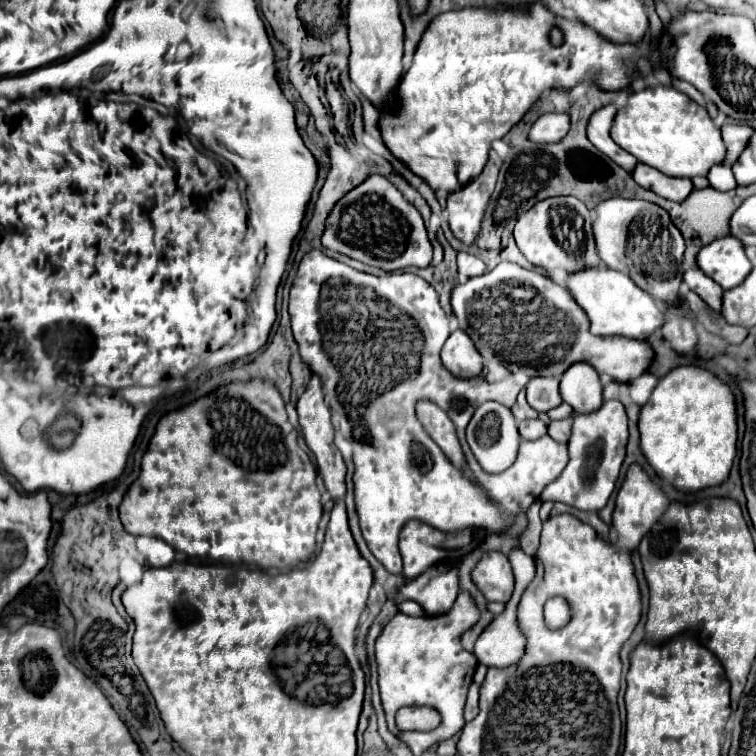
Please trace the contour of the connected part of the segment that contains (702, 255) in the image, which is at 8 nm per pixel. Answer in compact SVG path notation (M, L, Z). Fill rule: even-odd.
M733 236L719 238L713 244L705 246L697 254L697 264L723 290L739 286L753 268L743 250L743 244L739 244L739 240L735 240Z

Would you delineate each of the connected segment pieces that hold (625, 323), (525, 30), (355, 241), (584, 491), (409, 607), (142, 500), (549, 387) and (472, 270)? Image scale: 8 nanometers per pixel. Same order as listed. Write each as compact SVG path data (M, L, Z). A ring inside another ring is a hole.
M606 265L599 266L597 270L583 270L571 274L569 290L575 302L589 316L591 332L597 336L623 334L627 338L647 340L655 330L665 324L665 310L661 306L657 308L655 300L647 292L639 290L629 276L623 276L623 272L615 272Z
M535 2L531 6L529 12L519 12L519 10L507 10L505 6L501 8L463 8L463 10L455 10L455 12L445 12L445 14L439 14L431 24L429 28L425 30L417 50L415 50L415 56L413 56L413 64L407 72L407 76L401 80L399 88L397 88L397 100L399 100L399 108L395 112L383 112L383 118L379 122L379 128L381 128L381 134L383 134L383 140L387 144L387 148L393 152L395 158L399 158L401 162L405 162L417 176L425 178L427 184L433 188L433 190L447 190L447 192L455 192L459 188L463 188L465 184L469 184L471 180L475 180L475 176L479 176L479 172L483 172L485 164L487 164L487 154L491 150L491 142L497 140L497 138L503 138L523 116L525 112L533 106L533 102L539 100L539 96L549 90L549 88L565 88L565 90L571 90L575 88L581 80L587 80L593 76L595 70L599 70L599 74L595 76L595 82L603 88L603 90L621 90L625 86L629 86L635 78L639 78L641 74L631 70L629 68L629 58L633 54L639 54L643 58L649 56L649 48L647 50L641 50L639 44L613 44L609 40L605 40L603 36L599 36L595 30L591 30L589 26L581 24L581 22L575 22L575 20L567 20L567 18L561 18L561 16L555 16L547 6L543 6L541 2ZM551 26L559 26L565 34L565 42L555 48L551 42L549 42L549 30Z
M371 174L363 184L359 184L357 188L353 188L347 196L343 196L333 212L327 218L327 228L325 234L321 238L323 246L341 254L347 254L363 264L393 272L399 268L407 268L407 266L417 266L417 268L427 268L431 266L433 260L433 246L427 238L427 230L423 224L421 214L401 196L401 192L383 176L379 174Z
M617 400L605 402L597 412L593 412L591 422L587 422L587 414L577 414L571 428L569 438L569 464L565 466L563 474L547 484L541 492L541 500L547 502L565 502L579 510L593 510L599 512L617 482L621 464L625 460L625 446L627 446L627 412L625 406Z
M403 600L399 604L399 612L409 614L409 616L425 616L425 610L417 602L413 602L413 600Z
M251 380L247 384L229 384L225 388L219 388L217 392L199 398L197 402L193 402L191 406L171 412L167 416L163 416L157 424L157 430L149 442L147 454L143 454L141 460L141 474L139 478L129 486L119 512L121 512L121 522L125 526L125 530L133 536L151 536L151 538L163 538L173 550L187 554L189 558L209 558L213 562L221 562L221 564L255 564L263 570L269 568L277 568L277 570L287 570L293 566L299 566L301 562L307 562L311 558L311 554L315 552L315 534L321 522L321 494L316 484L318 472L309 456L301 450L301 446L297 444L297 436L295 436L295 428L291 426L291 422L287 420L287 412L285 412L285 404L281 400L281 394L277 392L277 388L271 382L265 380Z
M559 376L533 378L527 384L527 402L537 412L547 412L551 408L557 408L563 402L559 394Z
M459 252L459 254L457 254L457 266L459 266L461 278L479 276L479 274L485 272L485 264L483 264L479 258L475 258L475 256L467 254L467 252Z

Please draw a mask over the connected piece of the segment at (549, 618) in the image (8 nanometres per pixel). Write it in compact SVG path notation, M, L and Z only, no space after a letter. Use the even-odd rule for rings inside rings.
M555 596L545 602L545 624L551 630L559 630L571 620L571 606L565 598Z

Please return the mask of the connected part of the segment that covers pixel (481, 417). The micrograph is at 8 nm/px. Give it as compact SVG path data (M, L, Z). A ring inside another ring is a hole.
M489 400L489 402L481 404L475 410L475 414L473 414L473 418L471 418L469 426L467 426L467 442L469 442L475 458L479 460L479 464L483 466L485 472L497 474L497 472L507 470L517 458L519 440L521 440L521 436L517 432L517 422L513 418L511 408L507 408L507 406L503 406L503 404L495 402L495 400Z

